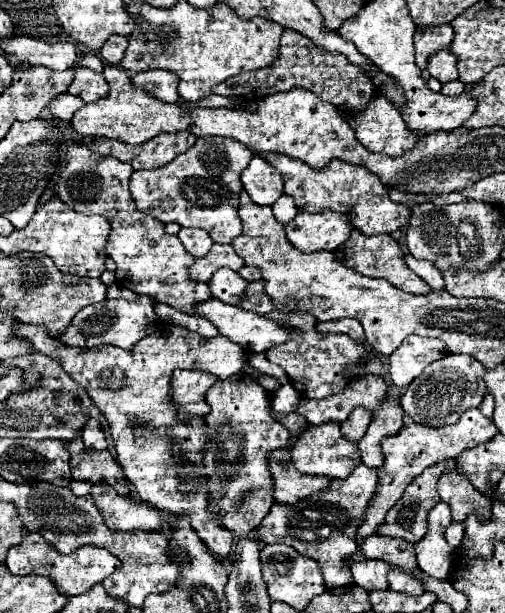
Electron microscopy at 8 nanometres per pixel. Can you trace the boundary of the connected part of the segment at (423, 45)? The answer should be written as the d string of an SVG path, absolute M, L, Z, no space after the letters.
M442 24L442 26L424 26L424 28L416 28L414 34L414 42L416 42L416 66L420 70L426 70L428 58L440 50L440 48L448 48L450 42L454 38L452 26L450 24Z

